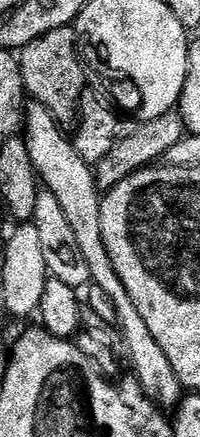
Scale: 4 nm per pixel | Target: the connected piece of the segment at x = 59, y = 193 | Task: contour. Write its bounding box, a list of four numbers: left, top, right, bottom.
[23,103,183,410]

